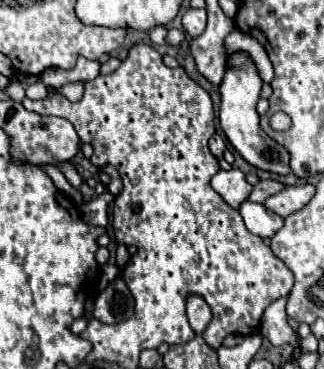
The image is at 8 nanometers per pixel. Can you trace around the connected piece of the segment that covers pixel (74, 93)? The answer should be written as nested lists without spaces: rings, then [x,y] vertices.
[[[76,82],[76,84],[66,84],[62,88],[48,88],[48,96],[60,92],[62,96],[66,96],[70,102],[76,102],[80,96],[82,96],[82,90],[84,90],[84,84],[82,82]]]

